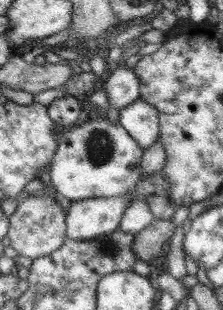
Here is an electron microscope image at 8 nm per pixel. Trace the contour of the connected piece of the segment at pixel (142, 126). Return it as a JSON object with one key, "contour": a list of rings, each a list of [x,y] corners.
{"contour":[[[140,98],[120,109],[118,123],[143,150],[159,140],[159,113]]]}

